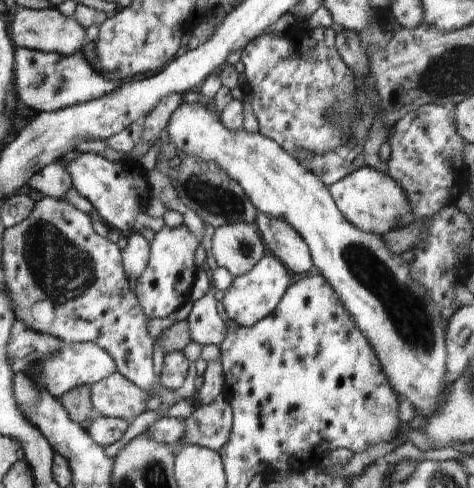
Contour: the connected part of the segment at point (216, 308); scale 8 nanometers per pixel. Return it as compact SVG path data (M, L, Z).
M214 286L202 298L192 302L192 310L187 318L191 340L202 347L206 344L219 347L227 333L226 318L220 302L214 298L216 290Z

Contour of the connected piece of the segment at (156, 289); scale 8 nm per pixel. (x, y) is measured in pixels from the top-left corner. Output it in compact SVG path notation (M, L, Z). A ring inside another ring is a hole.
M164 225L162 229L154 233L154 238L149 243L148 266L136 283L138 300L141 300L146 316L164 318L177 311L191 298L198 269L194 263L194 252L200 246L200 242L186 225L178 225L174 228Z

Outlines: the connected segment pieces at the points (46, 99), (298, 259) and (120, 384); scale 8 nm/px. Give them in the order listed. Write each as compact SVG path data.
M18 47L15 60L15 88L26 112L30 113L52 112L101 99L114 92L119 85L94 72L80 51L66 56Z
M258 211L254 224L268 253L294 274L308 274L313 262L305 240L285 220Z
M116 371L100 383L91 384L94 408L105 417L118 417L129 425L135 418L148 410L146 399L152 395Z

